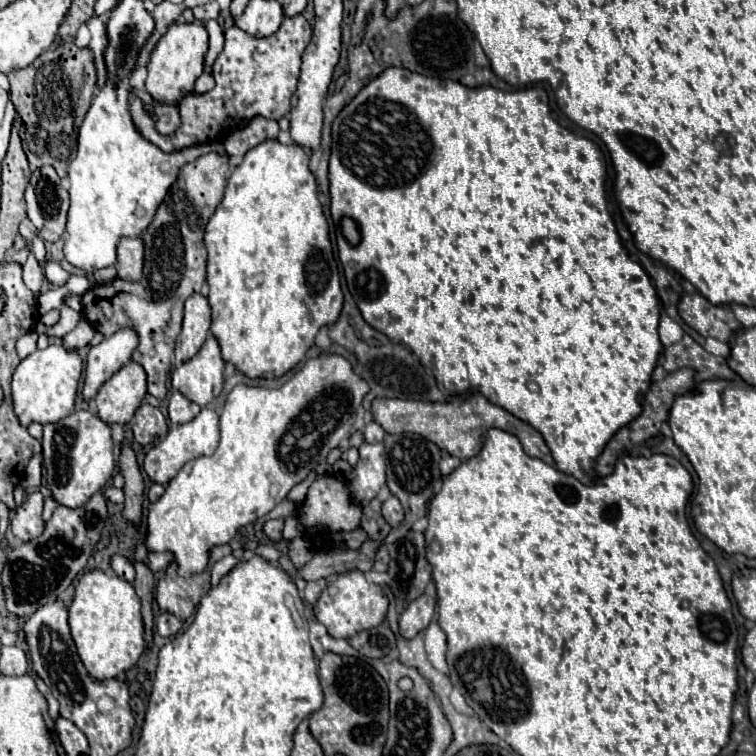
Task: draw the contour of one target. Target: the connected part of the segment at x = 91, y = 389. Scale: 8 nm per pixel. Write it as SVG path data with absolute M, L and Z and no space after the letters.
M124 327L114 335L106 337L100 345L92 347L86 359L86 381L84 399L92 399L106 379L110 379L118 369L122 369L138 347L138 333L132 327Z

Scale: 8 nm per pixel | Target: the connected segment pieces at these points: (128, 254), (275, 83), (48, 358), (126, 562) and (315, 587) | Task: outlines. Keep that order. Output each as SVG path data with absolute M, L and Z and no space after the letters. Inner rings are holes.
M120 239L118 243L118 277L124 281L138 281L144 267L144 243L142 239Z
M304 15L284 17L280 29L270 37L252 37L236 25L224 31L224 49L218 55L212 77L216 87L204 95L190 93L178 107L182 115L182 127L174 135L160 135L154 131L154 121L146 115L142 101L136 97L130 101L130 115L136 131L158 149L172 153L180 151L186 145L194 145L196 139L214 141L220 135L228 135L232 127L244 125L254 115L266 115L268 119L280 119L290 111L290 95L298 83L298 71L302 63L302 51L310 43L312 27Z
M60 343L48 345L46 349L36 349L32 355L22 359L12 379L14 413L18 415L20 423L24 427L28 427L32 421L46 425L70 415L74 411L80 377L82 357L76 351L68 351Z
M112 555L110 557L110 567L112 567L112 571L118 575L118 577L122 577L122 579L126 579L126 581L134 581L134 565L130 563L130 559L128 557L122 557L122 555Z
M320 579L320 581L314 581L314 583L310 583L310 585L306 585L306 591L304 591L304 597L306 597L306 601L310 603L310 605L314 605L316 603L316 599L318 599L318 595L322 593L322 589L326 587L326 581L324 579Z

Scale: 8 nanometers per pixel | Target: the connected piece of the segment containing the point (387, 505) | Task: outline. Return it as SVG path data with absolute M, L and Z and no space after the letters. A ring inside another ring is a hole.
M390 495L390 497L382 503L382 515L384 515L384 519L386 519L392 527L398 527L398 525L400 525L400 521L404 519L404 509L402 509L398 497Z

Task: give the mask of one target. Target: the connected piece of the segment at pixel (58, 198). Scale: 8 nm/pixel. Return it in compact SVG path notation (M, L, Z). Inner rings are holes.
M46 165L32 173L30 183L26 187L26 209L32 225L38 229L38 235L44 241L58 241L66 231L66 215L68 215L68 191L62 187L62 179L56 175L54 167Z

